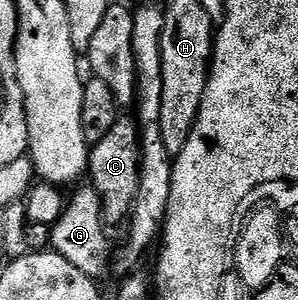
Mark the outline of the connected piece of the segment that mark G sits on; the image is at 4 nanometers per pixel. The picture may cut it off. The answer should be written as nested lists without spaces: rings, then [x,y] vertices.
[[[84,183],[76,188],[71,190],[72,197],[70,193],[65,200],[62,215],[58,215],[58,219],[51,226],[50,249],[51,252],[62,255],[66,263],[78,267],[82,275],[86,275],[91,281],[99,282],[100,277],[107,275],[108,269],[110,273],[110,266],[114,261],[114,249],[108,246],[109,230],[104,223],[104,201],[91,183]]]

